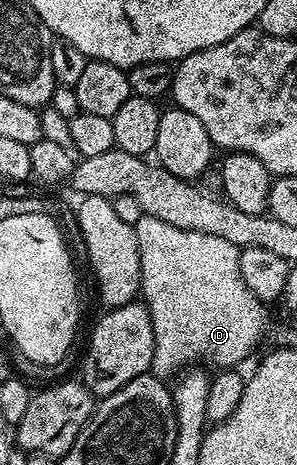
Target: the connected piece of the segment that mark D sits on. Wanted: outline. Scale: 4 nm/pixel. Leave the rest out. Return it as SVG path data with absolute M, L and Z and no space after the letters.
M143 215L135 228L141 256L140 296L149 308L155 335L152 372L157 375L176 374L186 367L201 363L197 361L210 361L217 365L213 367L218 370L240 366L244 357L249 357L256 351L257 344L264 339L265 332L269 329L266 302L251 295L251 291L247 291L247 283L243 283L243 275L239 275L241 250L227 243L227 239L219 239L219 235L192 233L154 217Z

